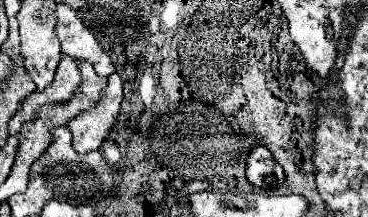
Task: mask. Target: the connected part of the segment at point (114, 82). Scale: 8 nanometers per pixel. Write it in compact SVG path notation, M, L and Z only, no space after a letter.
M117 73L109 77L103 99L95 109L77 115L67 125L73 133L73 147L77 153L97 151L113 129L123 103L123 81Z

